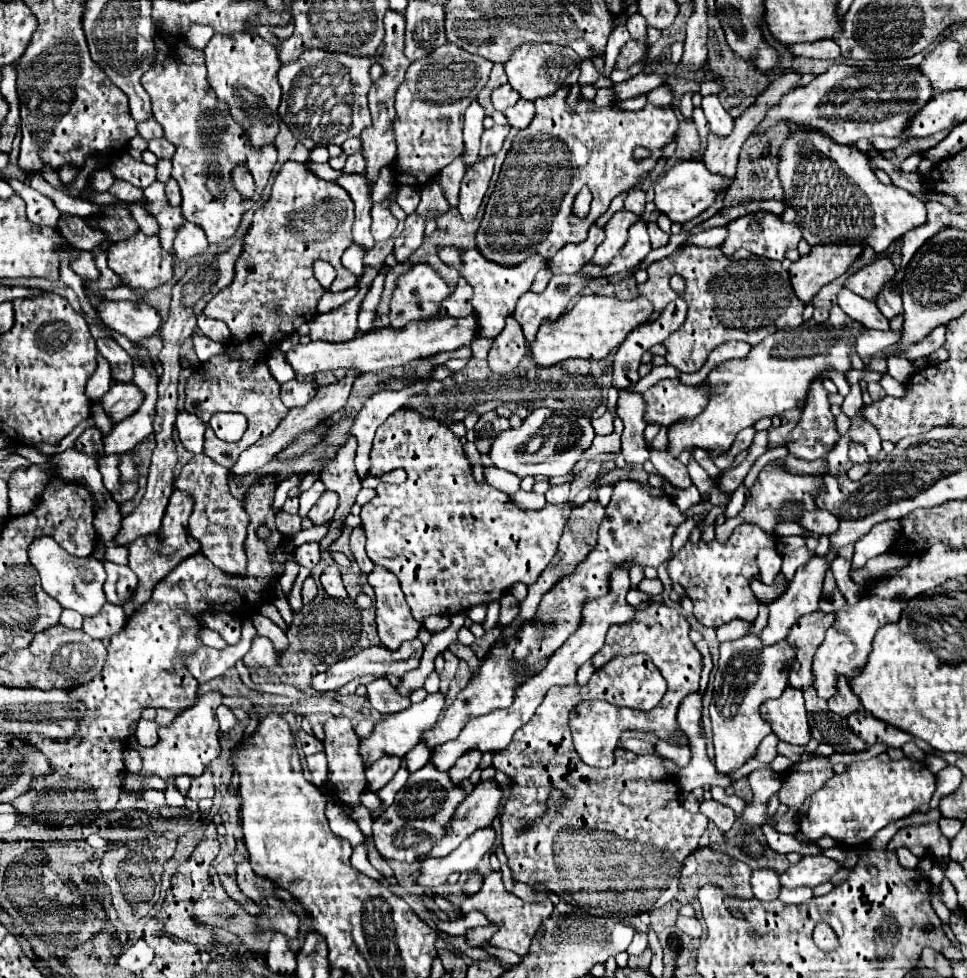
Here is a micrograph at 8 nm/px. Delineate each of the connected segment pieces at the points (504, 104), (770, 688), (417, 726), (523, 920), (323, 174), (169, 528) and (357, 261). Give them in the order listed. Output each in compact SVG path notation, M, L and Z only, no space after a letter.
M505 83L493 91L491 101L497 111L505 111L507 107L511 107L519 101L519 95L517 95L517 91L513 91L513 87L509 87L509 83Z
M745 635L737 641L721 643L721 657L719 657L719 669L715 673L713 681L713 699L709 705L711 723L713 723L713 743L715 743L715 767L717 773L733 773L739 767L743 767L751 757L755 757L759 743L763 737L771 733L769 723L761 717L759 705L769 697L779 697L787 687L787 669L783 669L783 661L791 659L795 655L795 649L787 645L787 641L781 641L773 647L761 645L757 635Z
M433 693L433 695L427 695L421 703L415 703L409 709L393 713L385 721L379 721L371 731L371 735L363 737L359 743L359 755L363 757L363 763L371 765L385 755L403 757L407 751L411 751L417 745L417 739L421 739L421 731L427 731L429 727L433 727L433 723L437 723L443 711L443 705L445 705L445 697L441 693Z
M491 873L491 875L485 879L483 889L481 889L477 895L465 899L465 901L459 905L459 909L461 909L463 913L469 913L469 911L473 911L473 909L481 911L481 913L489 919L489 923L497 925L497 933L493 935L491 945L493 945L493 947L501 947L501 949L509 949L509 951L513 951L513 953L517 953L517 955L523 957L523 955L529 955L531 941L533 941L533 937L537 935L537 931L541 929L543 919L551 915L553 905L545 905L545 903L531 905L531 903L525 903L525 901L519 899L517 895L509 893L507 889L503 889L503 881L501 881L501 875L499 875L499 873Z
M307 161L307 167L311 169L311 173L313 175L317 175L317 177L321 177L321 179L337 179L341 173L339 171L335 171L335 169L331 169L327 163L318 164L313 161Z
M173 491L165 511L161 531L155 537L147 535L145 539L137 539L137 543L129 545L129 567L137 573L139 585L137 585L133 599L129 599L129 603L125 603L125 607L123 607L127 615L131 615L133 611L137 611L139 607L143 607L149 601L153 587L159 583L159 579L163 579L181 561L185 561L187 557L191 557L199 551L201 545L193 537L189 537L189 531L187 531L187 519L191 515L191 511L193 511L193 498L185 491Z
M353 243L349 251L345 251L343 255L343 263L349 271L353 271L355 275L361 275L363 273L363 251Z

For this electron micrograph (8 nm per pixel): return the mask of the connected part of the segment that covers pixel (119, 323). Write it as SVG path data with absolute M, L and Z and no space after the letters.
M105 301L99 303L95 311L105 327L125 335L131 341L141 341L159 333L161 317L153 307L145 303Z

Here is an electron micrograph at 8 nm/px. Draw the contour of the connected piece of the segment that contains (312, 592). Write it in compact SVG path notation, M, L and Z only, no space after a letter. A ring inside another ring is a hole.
M307 577L307 579L305 579L303 589L301 589L301 597L303 597L303 605L311 603L311 601L317 597L317 585L315 585L313 577Z

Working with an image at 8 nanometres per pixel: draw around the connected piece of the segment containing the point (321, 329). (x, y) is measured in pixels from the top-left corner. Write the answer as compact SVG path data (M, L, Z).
M367 269L363 279L361 279L361 289L357 291L357 295L347 301L345 305L337 307L335 311L317 315L309 321L311 327L311 341L329 341L329 343L341 343L341 341L349 341L353 337L357 337L357 313L359 313L359 305L365 299L365 293L369 291L373 279L375 279L377 271Z

